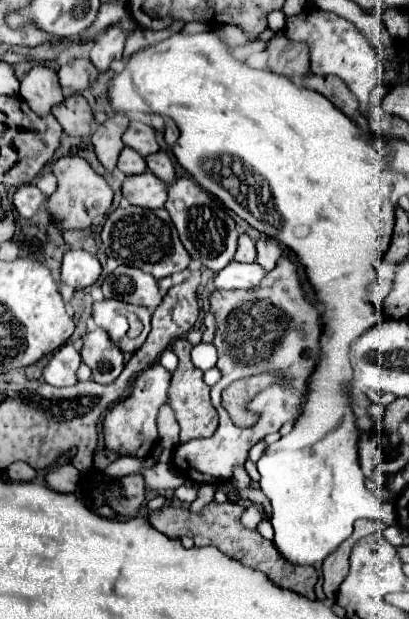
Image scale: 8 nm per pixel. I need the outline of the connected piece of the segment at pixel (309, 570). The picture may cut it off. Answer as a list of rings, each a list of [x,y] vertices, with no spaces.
[[[211,501],[209,505],[205,505],[199,513],[191,513],[185,505],[169,505],[169,507],[163,507],[159,511],[153,511],[149,515],[149,523],[161,531],[163,535],[171,537],[171,539],[179,539],[179,537],[191,537],[195,539],[195,545],[197,547],[203,547],[203,545],[215,545],[219,551],[223,551],[225,555],[241,561],[243,565],[247,567],[253,567],[253,569],[259,569],[263,571],[277,587],[283,587],[283,589],[289,589],[289,591],[295,591],[303,597],[309,597],[309,599],[315,599],[315,593],[313,593],[313,587],[317,583],[317,571],[315,567],[309,567],[309,565],[293,565],[289,563],[279,551],[277,547],[267,541],[265,537],[259,535],[259,531],[255,529],[245,529],[241,525],[241,513],[245,511],[243,505],[239,503],[217,503],[217,501]]]

